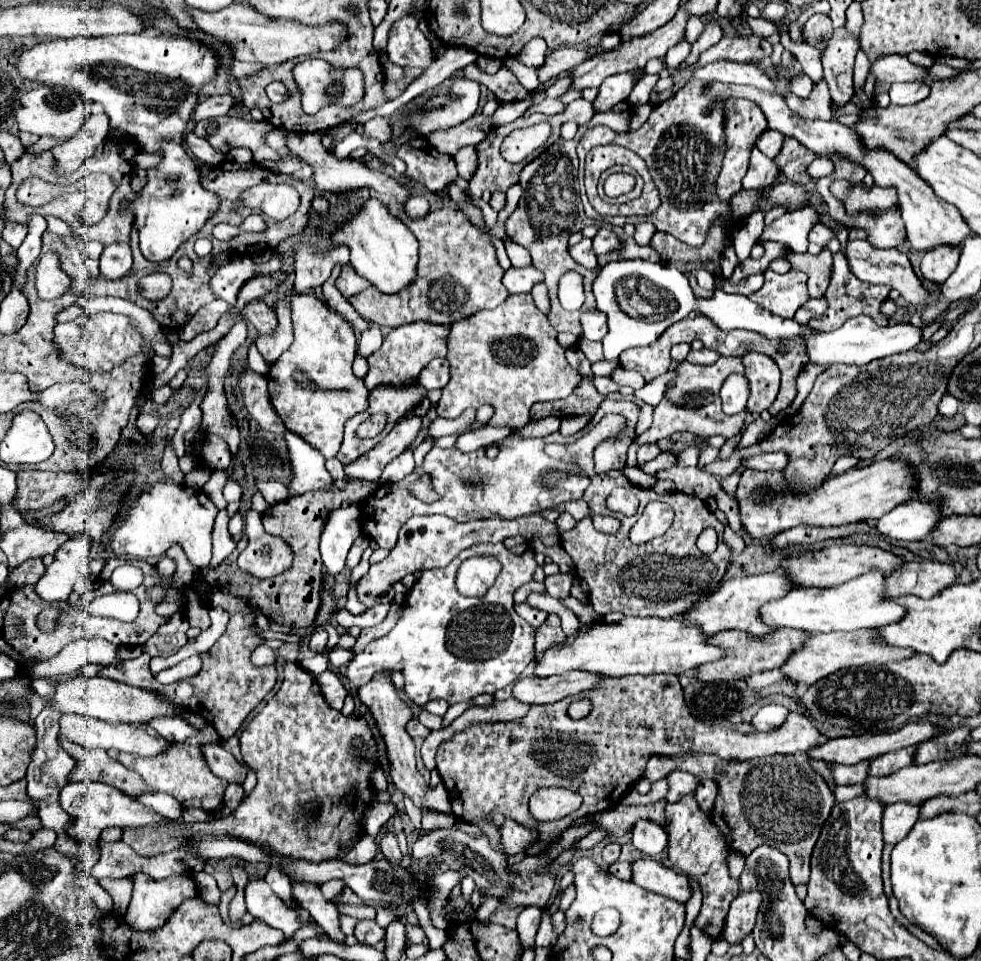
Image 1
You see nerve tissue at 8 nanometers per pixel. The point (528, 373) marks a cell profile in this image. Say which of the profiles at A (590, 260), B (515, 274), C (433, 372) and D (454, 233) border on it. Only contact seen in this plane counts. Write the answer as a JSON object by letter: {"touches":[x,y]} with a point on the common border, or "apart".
{"A":"apart","B":{"touches":[520,293]},"C":{"touches":[449,372]},"D":{"touches":[479,311]}}

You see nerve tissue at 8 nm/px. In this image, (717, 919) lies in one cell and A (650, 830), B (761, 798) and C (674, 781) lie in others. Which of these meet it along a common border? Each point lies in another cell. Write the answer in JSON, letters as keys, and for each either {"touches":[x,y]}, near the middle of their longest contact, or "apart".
{"A":{"touches":[667,836]},"B":{"touches":[715,824]},"C":{"touches":[681,798]}}

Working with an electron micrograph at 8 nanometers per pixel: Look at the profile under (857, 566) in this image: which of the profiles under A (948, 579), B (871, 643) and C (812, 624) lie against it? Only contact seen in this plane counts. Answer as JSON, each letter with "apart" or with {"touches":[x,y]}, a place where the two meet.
{"A":{"touches":[896,570]},"B":"apart","C":{"touches":[844,582]}}

